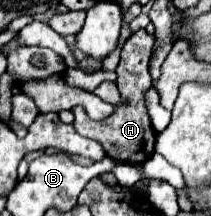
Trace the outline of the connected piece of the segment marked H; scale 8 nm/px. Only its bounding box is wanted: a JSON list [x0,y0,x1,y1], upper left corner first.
[73,29,155,163]

